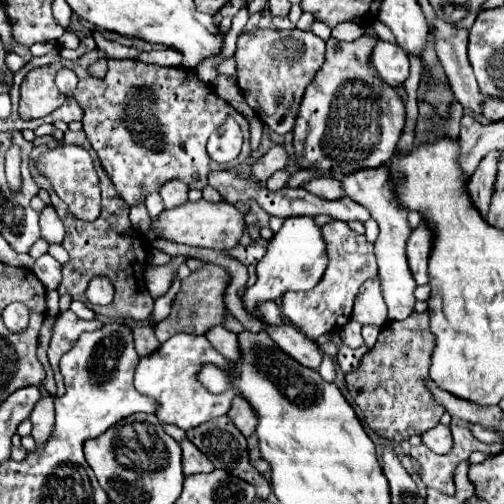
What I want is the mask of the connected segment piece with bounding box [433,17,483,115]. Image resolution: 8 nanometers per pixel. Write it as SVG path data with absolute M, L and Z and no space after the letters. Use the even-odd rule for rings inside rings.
M437 17L433 19L435 53L445 69L457 101L463 105L463 109L469 109L475 115L483 115L483 97L467 59L467 35L469 31L463 27L439 21Z

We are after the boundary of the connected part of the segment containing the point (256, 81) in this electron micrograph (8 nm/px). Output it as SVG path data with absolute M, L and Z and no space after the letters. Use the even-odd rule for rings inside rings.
M251 29L239 35L235 59L239 89L245 101L271 131L285 135L293 129L305 87L325 61L325 41L301 29Z

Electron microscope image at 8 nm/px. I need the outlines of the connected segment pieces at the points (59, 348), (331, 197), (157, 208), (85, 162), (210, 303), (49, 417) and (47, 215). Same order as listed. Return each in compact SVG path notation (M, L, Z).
M65 311L59 313L53 325L53 335L51 335L51 345L49 345L49 363L53 367L54 378L57 386L56 395L61 397L65 393L65 383L63 383L63 375L59 373L59 359L73 347L73 343L77 341L77 337L85 331L95 331L101 329L103 323L99 319L91 319L91 321L83 321L79 319L73 311Z
M319 177L309 183L303 183L303 189L307 189L311 195L327 199L327 201L335 201L345 195L339 179L333 179L333 177Z
M151 193L151 195L147 197L147 201L145 201L145 207L147 207L151 219L155 219L155 217L163 211L163 199L159 197L159 193Z
M59 145L55 149L49 149L39 157L35 163L35 169L39 175L47 177L51 183L51 189L63 197L67 203L69 211L81 219L81 221L94 221L101 212L101 187L99 187L99 177L93 169L91 155L79 147L79 145Z
M207 263L207 265L203 265L203 269L193 271L187 279L183 279L181 289L179 289L175 301L173 301L169 317L155 325L155 337L163 343L177 333L205 335L209 329L223 325L223 319L225 319L225 313L227 313L223 297L225 297L225 289L227 289L229 283L231 283L229 273L219 265Z
M51 395L41 397L41 401L35 405L35 409L33 409L33 413L31 413L29 419L31 419L31 423L33 423L31 437L35 439L37 449L39 449L39 445L43 445L43 441L47 441L47 437L51 435L51 429L53 429L53 425L55 425L53 397L51 397Z
M45 207L41 211L41 237L47 243L59 243L59 245L63 243L63 237L65 237L63 223L57 217L57 213L55 213L53 207Z

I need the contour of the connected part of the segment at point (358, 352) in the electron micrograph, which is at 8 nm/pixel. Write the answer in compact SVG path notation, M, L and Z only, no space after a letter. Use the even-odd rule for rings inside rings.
M339 343L337 363L339 363L341 371L343 371L343 373L355 371L355 367L357 367L357 365L359 365L359 361L361 361L361 357L363 357L368 350L369 349L365 345L359 347L359 349L351 349L351 347L347 347L347 345Z

